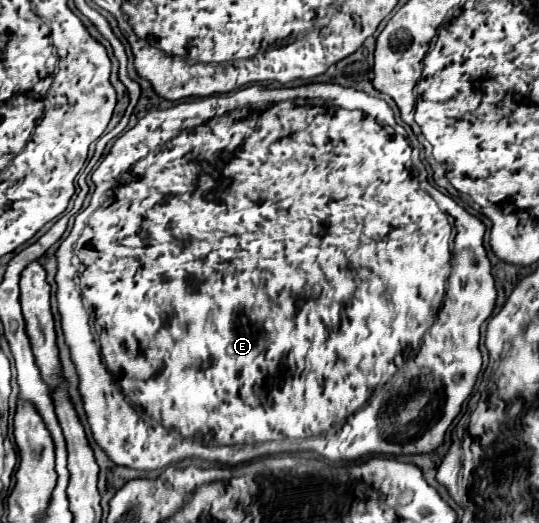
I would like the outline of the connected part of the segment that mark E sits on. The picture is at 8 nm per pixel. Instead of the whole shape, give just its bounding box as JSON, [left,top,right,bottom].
[56,84,496,470]

